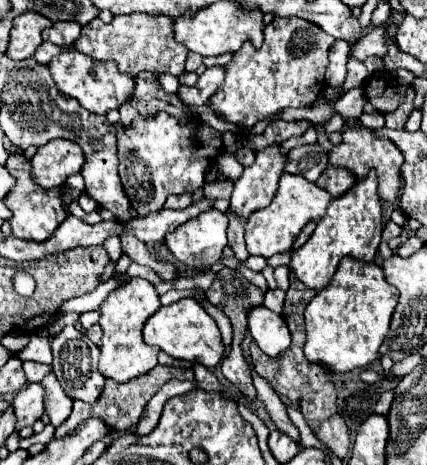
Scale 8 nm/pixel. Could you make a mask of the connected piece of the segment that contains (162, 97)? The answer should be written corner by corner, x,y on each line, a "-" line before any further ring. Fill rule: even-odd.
141,72
139,76
135,76
135,80
137,80
137,92
133,94
133,100
129,104
123,104
123,108
119,108
121,126
133,124
137,116
153,118
159,112
167,112
169,116
175,116
179,124
187,124
191,120
191,112
179,100
179,96
167,94
151,72

